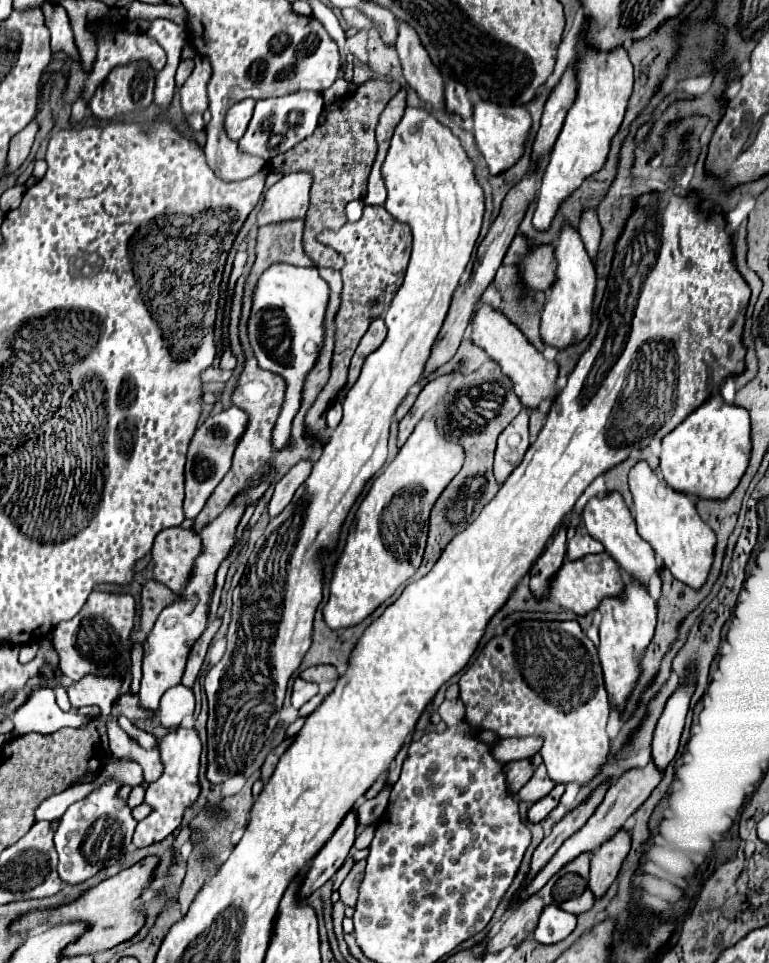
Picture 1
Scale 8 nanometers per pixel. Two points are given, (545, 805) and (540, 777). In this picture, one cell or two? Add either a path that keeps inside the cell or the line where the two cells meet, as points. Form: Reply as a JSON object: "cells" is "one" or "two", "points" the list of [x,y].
{"cells":"two","points":[[531,805],[540,801],[542,797],[546,797],[546,795],[549,795],[552,792],[552,789],[554,789],[555,784]]}

